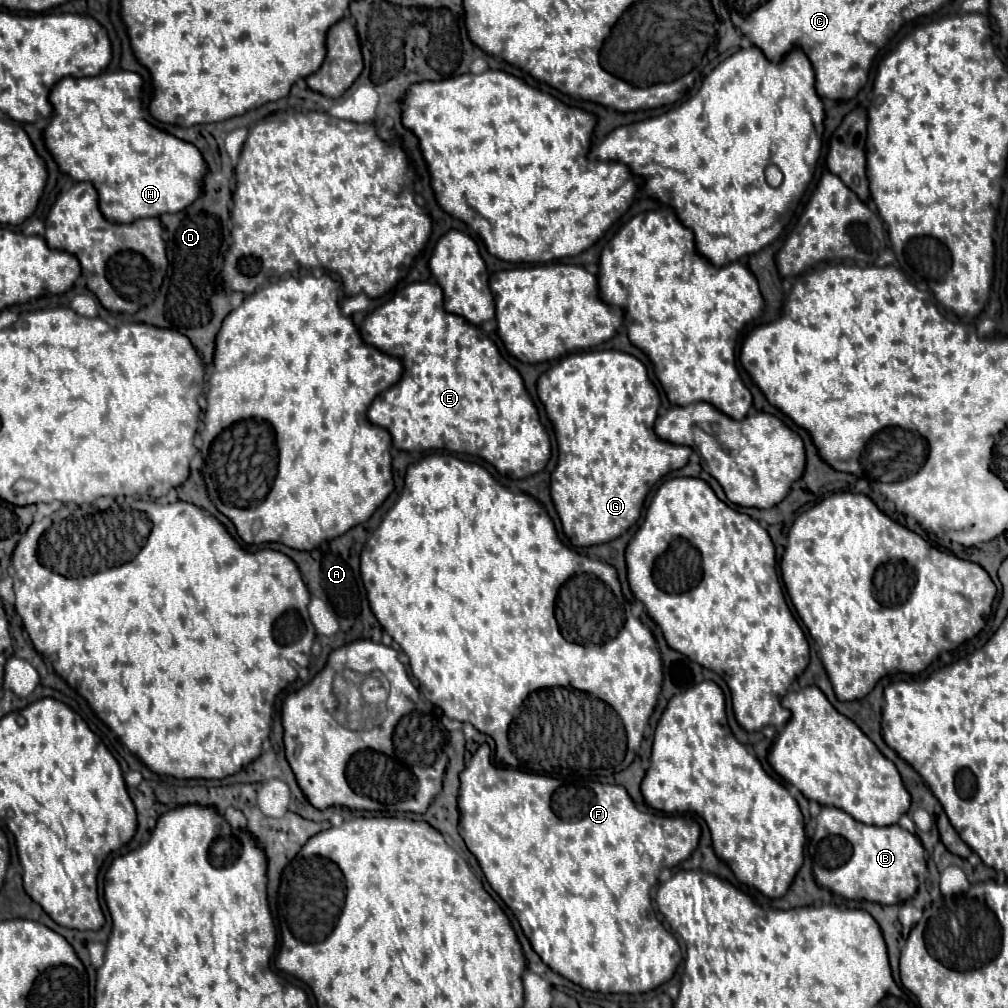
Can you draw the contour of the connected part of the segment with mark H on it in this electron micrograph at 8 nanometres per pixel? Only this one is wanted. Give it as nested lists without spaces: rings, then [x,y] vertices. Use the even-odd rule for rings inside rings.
[[[132,71],[100,73],[96,77],[66,77],[50,93],[54,105],[54,119],[44,131],[46,147],[54,155],[62,171],[76,181],[92,181],[100,195],[100,211],[114,223],[132,223],[140,217],[160,217],[164,213],[178,213],[202,195],[202,179],[208,175],[208,165],[200,149],[182,141],[142,117],[142,77]]]

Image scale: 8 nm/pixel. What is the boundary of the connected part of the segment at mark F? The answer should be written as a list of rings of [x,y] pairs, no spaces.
[[[484,743],[478,747],[474,753],[472,761],[466,765],[466,769],[460,773],[460,799],[458,799],[458,809],[460,809],[460,825],[458,831],[462,839],[466,841],[468,849],[472,855],[478,859],[488,883],[492,889],[504,899],[504,903],[512,909],[516,919],[520,921],[522,931],[530,939],[534,951],[542,957],[542,961],[552,967],[556,973],[564,975],[566,979],[578,983],[584,989],[590,991],[602,991],[602,993],[644,993],[650,989],[660,987],[668,979],[674,977],[678,961],[680,961],[680,945],[676,937],[658,921],[654,909],[652,909],[652,899],[650,899],[650,889],[656,885],[656,871],[660,871],[666,865],[678,865],[680,861],[688,859],[692,851],[698,847],[700,839],[700,823],[690,817],[690,815],[660,815],[660,813],[642,813],[636,809],[632,797],[622,785],[602,785],[602,783],[590,783],[590,785],[562,785],[562,781],[546,775],[530,775],[522,771],[514,771],[508,767],[496,767],[490,761],[490,747]]]

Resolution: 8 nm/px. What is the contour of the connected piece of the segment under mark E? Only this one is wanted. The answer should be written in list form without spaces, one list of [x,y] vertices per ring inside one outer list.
[[[410,283],[410,285],[404,287],[394,299],[390,299],[390,301],[384,303],[382,307],[374,309],[374,311],[366,317],[364,325],[360,327],[360,333],[362,333],[362,337],[364,337],[366,343],[372,343],[372,345],[378,347],[380,351],[386,351],[386,353],[390,353],[390,355],[400,357],[402,363],[404,363],[404,375],[402,375],[402,379],[400,379],[394,387],[390,387],[390,389],[384,391],[382,395],[378,395],[378,397],[374,399],[372,407],[370,407],[370,411],[368,411],[368,419],[370,419],[374,425],[380,425],[380,427],[384,427],[384,429],[390,431],[396,449],[402,449],[402,451],[428,451],[428,449],[442,449],[442,445],[444,445],[446,449],[456,451],[456,453],[470,453],[470,455],[482,457],[482,459],[486,459],[488,463],[492,463],[492,465],[498,469],[498,473],[502,473],[502,475],[508,475],[508,473],[510,473],[510,477],[516,475],[516,479],[526,477],[528,473],[538,473],[538,471],[542,471],[542,469],[546,467],[546,463],[548,463],[548,459],[550,459],[552,445],[550,445],[550,437],[548,437],[548,433],[546,433],[546,427],[544,427],[542,421],[540,421],[538,409],[536,409],[532,397],[528,395],[528,391],[526,391],[526,387],[524,387],[524,379],[522,379],[520,373],[502,357],[498,345],[496,345],[486,333],[482,333],[482,329],[478,329],[476,325],[468,323],[464,317],[454,315],[454,313],[448,313],[448,311],[444,309],[444,293],[442,293],[440,285],[436,285],[436,283]]]

